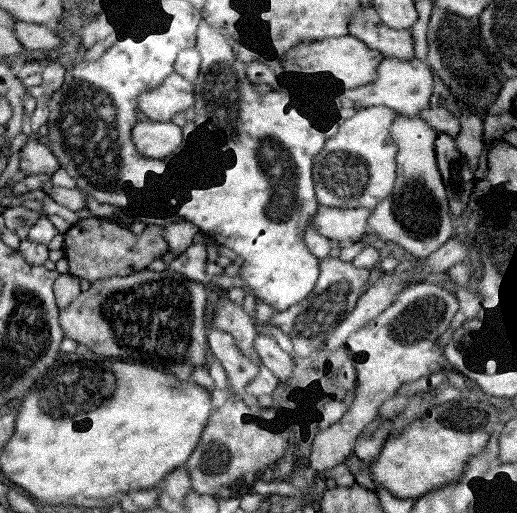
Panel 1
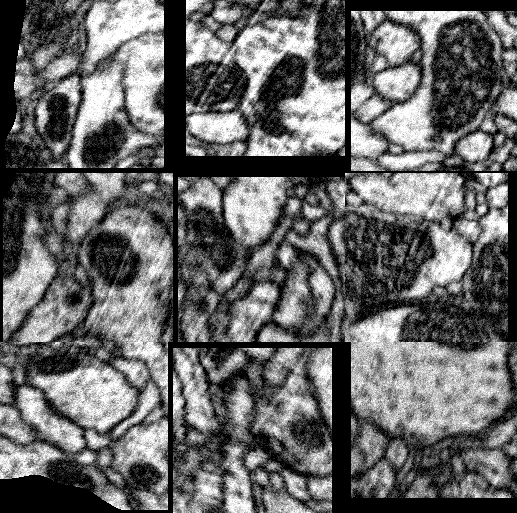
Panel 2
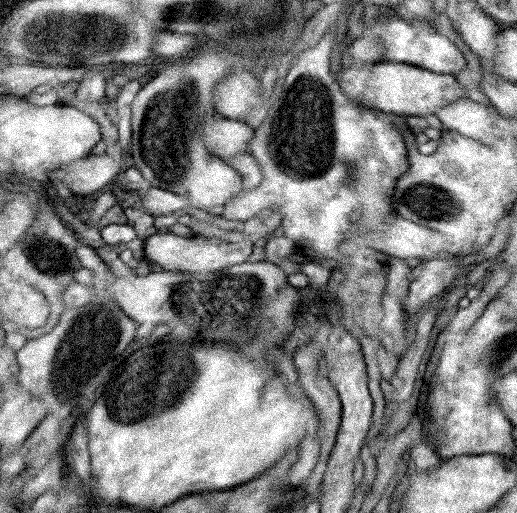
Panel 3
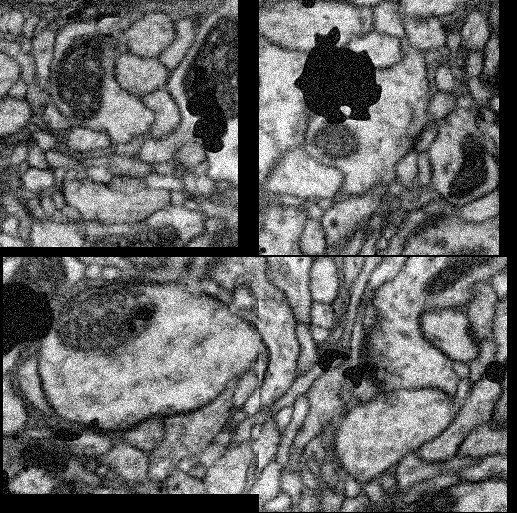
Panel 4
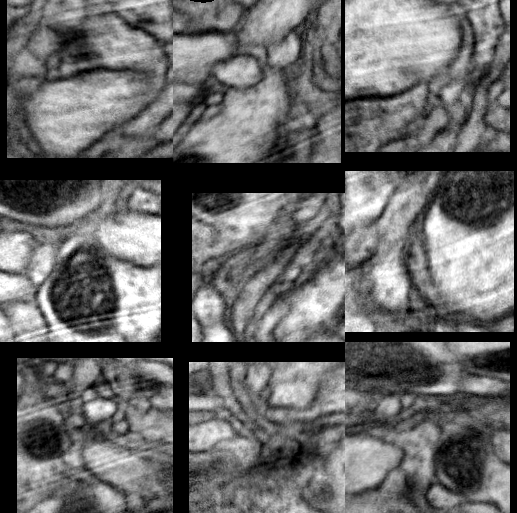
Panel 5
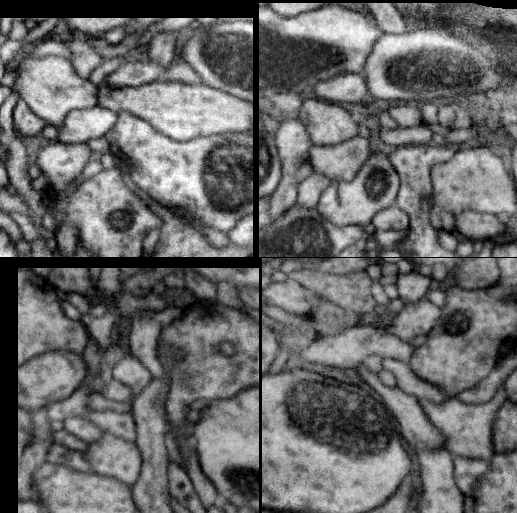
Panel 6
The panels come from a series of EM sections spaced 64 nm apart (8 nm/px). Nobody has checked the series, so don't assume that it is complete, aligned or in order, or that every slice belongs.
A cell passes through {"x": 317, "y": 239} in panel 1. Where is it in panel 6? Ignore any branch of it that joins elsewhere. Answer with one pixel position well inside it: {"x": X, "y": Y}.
{"x": 142, "y": 335}

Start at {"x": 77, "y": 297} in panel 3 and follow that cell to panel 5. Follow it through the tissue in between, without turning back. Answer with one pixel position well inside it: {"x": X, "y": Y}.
{"x": 83, "y": 474}

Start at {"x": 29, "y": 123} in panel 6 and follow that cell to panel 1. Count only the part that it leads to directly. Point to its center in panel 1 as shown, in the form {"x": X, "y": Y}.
{"x": 397, "y": 43}

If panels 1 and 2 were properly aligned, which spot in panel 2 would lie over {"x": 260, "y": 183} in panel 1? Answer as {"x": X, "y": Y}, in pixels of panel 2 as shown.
{"x": 292, "y": 103}

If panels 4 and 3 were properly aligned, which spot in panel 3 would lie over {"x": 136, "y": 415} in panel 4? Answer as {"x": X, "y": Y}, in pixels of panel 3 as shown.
{"x": 172, "y": 492}

